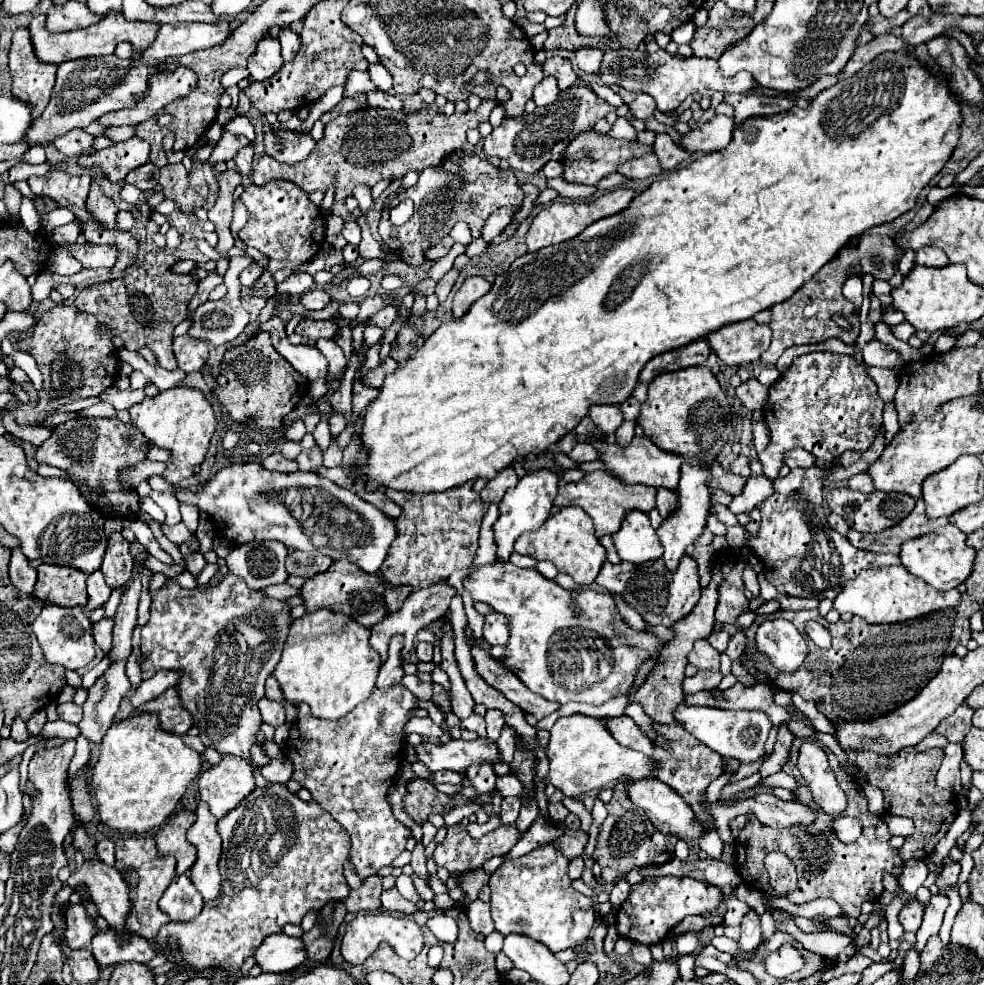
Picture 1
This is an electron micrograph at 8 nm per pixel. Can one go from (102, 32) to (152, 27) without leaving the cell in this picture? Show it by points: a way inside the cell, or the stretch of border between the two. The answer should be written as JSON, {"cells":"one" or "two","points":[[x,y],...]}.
{"cells":"one","points":[[127,26]]}

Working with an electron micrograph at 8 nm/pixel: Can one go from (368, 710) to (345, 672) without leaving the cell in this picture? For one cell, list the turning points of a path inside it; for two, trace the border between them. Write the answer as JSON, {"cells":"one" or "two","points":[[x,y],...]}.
{"cells":"two","points":[[328,720],[342,719],[349,711],[359,706],[359,703],[362,703],[371,695],[375,688],[383,659]]}

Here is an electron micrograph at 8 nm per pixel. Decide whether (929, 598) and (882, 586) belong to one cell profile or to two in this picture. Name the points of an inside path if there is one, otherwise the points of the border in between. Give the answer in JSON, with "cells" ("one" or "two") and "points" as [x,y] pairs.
{"cells":"one","points":[[886,587]]}

